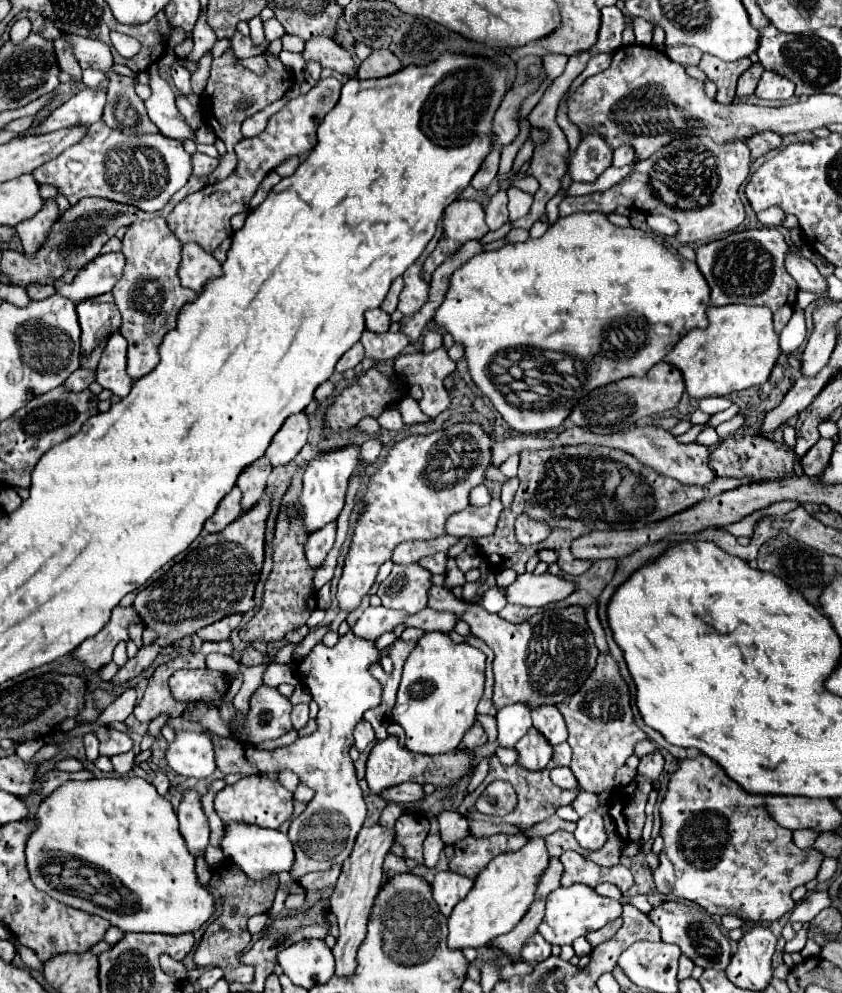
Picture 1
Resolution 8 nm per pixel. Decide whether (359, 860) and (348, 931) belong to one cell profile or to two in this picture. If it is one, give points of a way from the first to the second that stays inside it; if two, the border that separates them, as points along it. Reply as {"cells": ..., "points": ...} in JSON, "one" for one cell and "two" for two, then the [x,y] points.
{"cells":"one","points":[[354,895]]}

